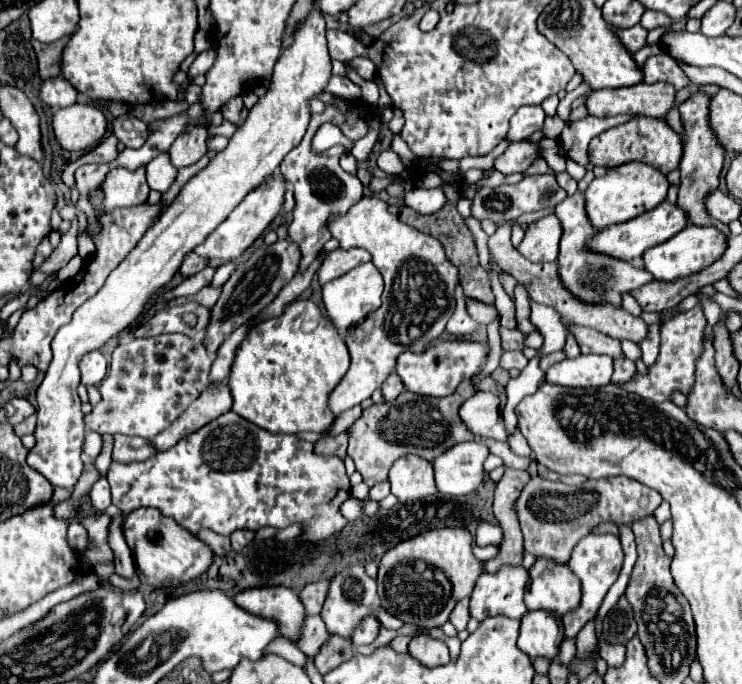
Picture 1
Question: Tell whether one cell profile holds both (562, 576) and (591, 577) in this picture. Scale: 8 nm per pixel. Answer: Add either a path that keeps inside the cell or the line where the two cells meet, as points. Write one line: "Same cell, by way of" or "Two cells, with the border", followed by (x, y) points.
Two cells, with the border (562, 618), (575, 611), (583, 599), (581, 581), (574, 575), (568, 564)

